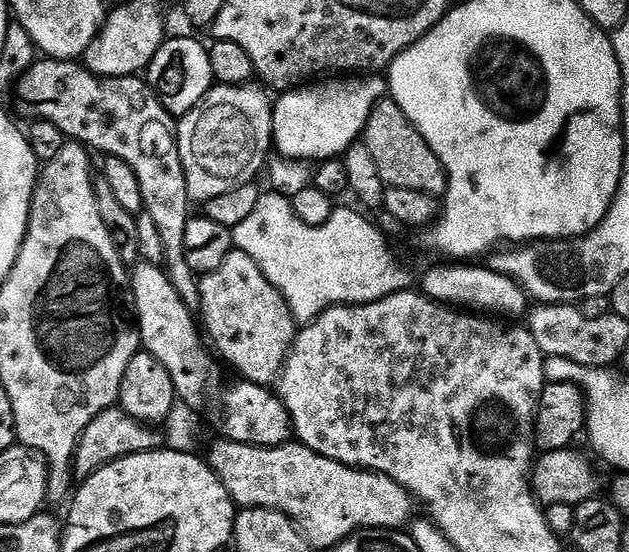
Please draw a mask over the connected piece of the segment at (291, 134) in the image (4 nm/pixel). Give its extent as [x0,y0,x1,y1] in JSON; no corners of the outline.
[272,74,388,162]

